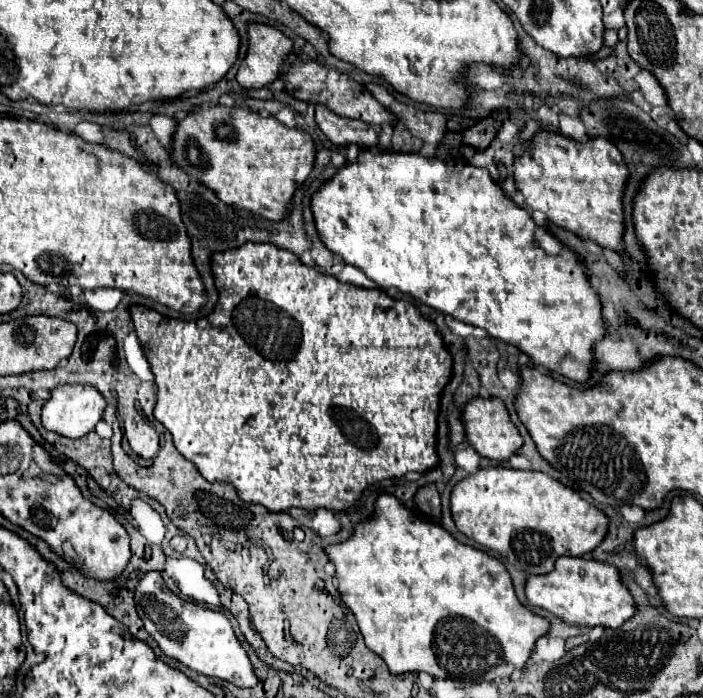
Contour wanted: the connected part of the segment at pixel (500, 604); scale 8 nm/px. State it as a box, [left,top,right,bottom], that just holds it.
[327,494,549,682]

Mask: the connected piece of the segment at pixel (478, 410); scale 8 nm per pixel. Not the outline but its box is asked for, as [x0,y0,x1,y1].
[463,398,523,460]

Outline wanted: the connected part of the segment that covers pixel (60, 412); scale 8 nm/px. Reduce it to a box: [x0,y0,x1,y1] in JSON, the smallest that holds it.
[41,384,107,438]

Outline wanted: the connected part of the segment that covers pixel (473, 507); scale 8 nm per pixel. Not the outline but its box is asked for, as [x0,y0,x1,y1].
[451,466,609,576]

